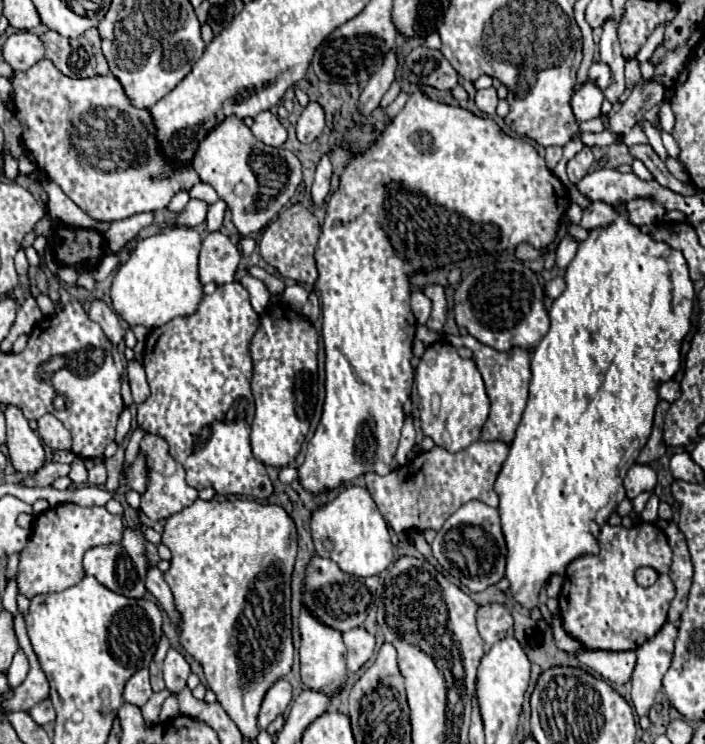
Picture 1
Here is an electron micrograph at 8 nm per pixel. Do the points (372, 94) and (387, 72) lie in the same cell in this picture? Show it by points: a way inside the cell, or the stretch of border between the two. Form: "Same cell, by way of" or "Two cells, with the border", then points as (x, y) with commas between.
Same cell, by way of (375, 81)

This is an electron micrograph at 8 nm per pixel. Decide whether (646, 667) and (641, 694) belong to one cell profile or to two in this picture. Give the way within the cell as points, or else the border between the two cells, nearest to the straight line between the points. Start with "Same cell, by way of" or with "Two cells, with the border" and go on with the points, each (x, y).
Same cell, by way of (647, 681)

